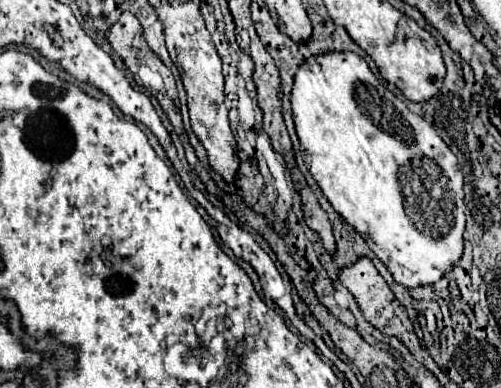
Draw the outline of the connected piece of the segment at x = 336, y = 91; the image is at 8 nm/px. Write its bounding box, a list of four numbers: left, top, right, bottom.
[290,53,464,287]

